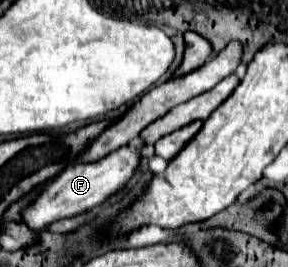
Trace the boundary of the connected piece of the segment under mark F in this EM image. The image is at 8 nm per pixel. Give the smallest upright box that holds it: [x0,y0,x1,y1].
[23,136,147,232]

